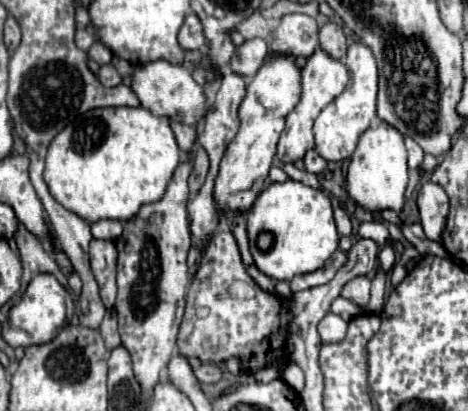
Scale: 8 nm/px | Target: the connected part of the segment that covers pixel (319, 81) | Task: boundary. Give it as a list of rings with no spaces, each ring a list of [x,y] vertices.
[[[316,49],[310,55],[306,67],[302,69],[302,97],[300,97],[300,103],[294,107],[294,111],[288,113],[286,131],[282,133],[280,143],[278,143],[278,155],[276,157],[282,163],[296,163],[298,159],[304,157],[304,153],[308,149],[314,149],[312,123],[318,117],[318,113],[344,91],[346,83],[348,83],[348,71],[342,65],[342,61],[336,61],[336,59],[328,57],[322,49]]]

